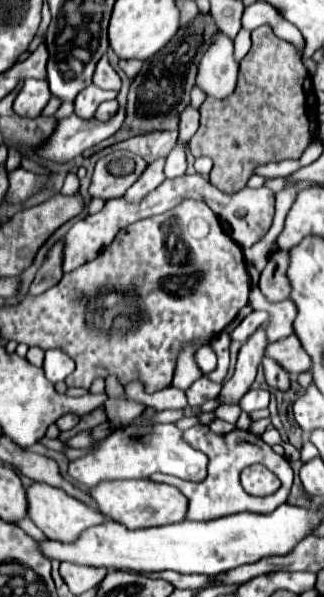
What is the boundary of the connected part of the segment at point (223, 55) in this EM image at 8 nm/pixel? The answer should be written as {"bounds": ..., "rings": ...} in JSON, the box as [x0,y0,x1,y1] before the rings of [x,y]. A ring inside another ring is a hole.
{"bounds":[197,32,239,98],"rings":[[[223,32],[213,36],[209,50],[203,54],[197,72],[197,84],[205,94],[215,98],[225,98],[235,90],[239,76],[239,62],[235,60],[233,40]]]}

